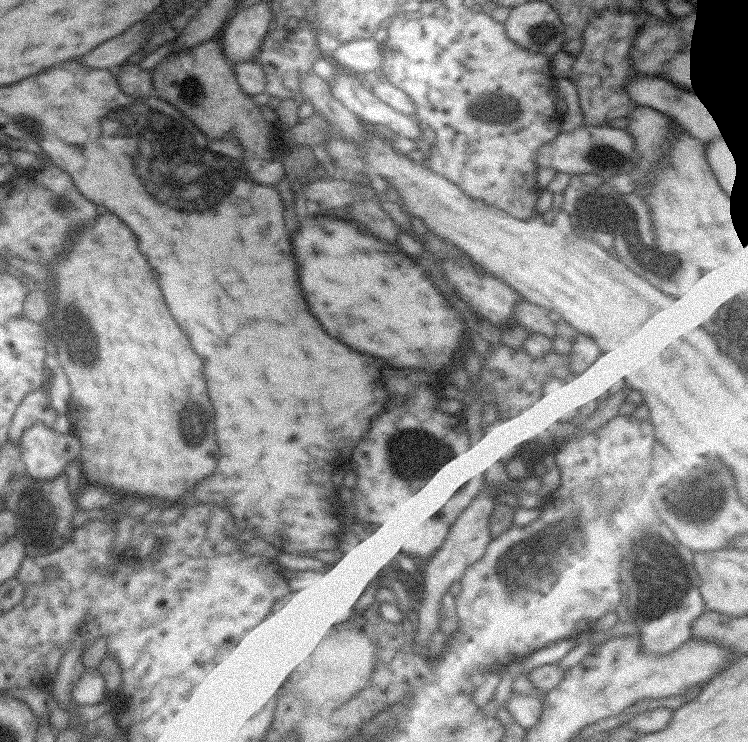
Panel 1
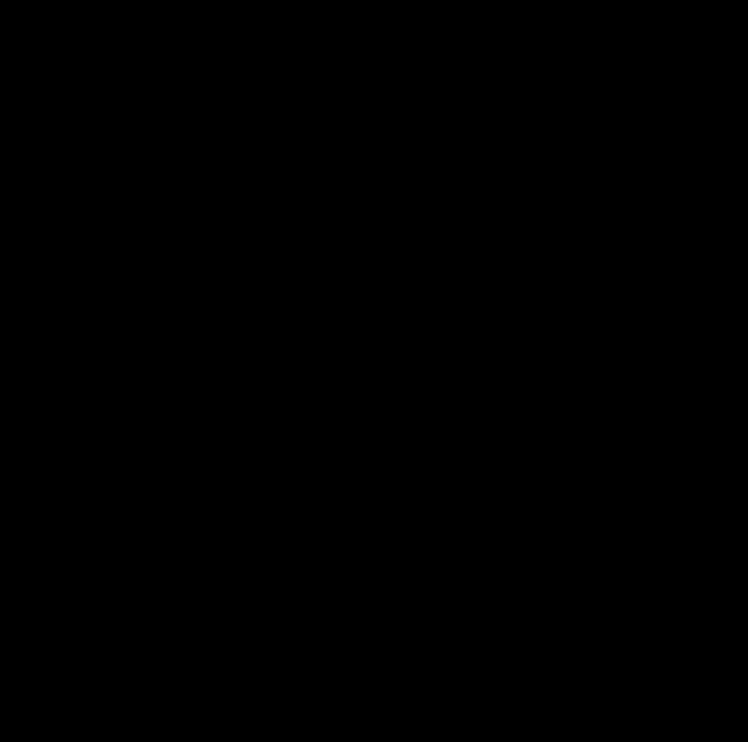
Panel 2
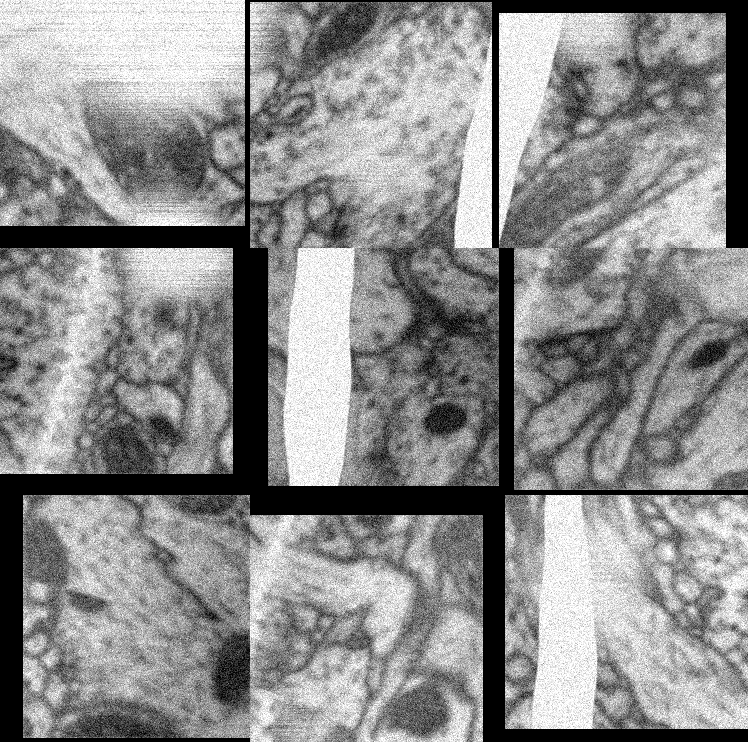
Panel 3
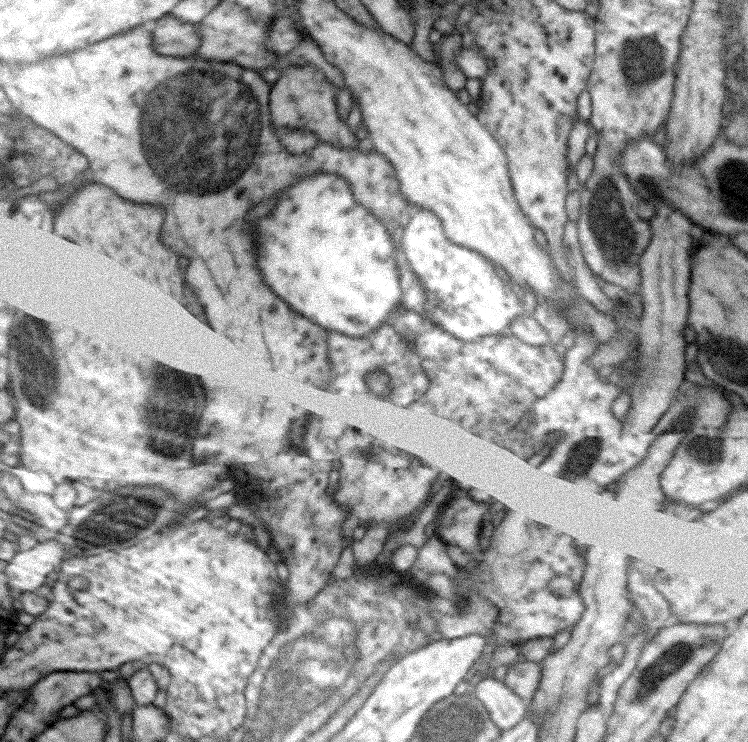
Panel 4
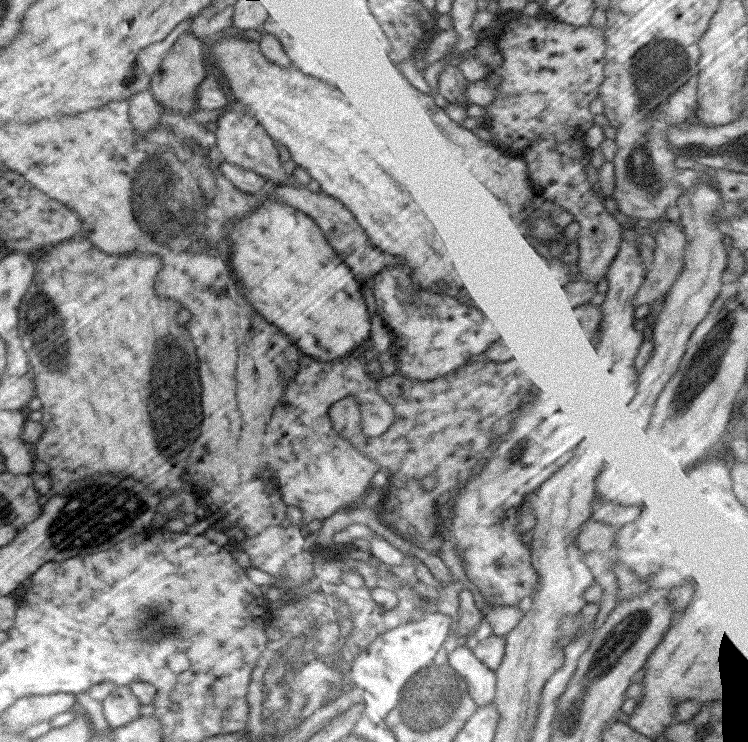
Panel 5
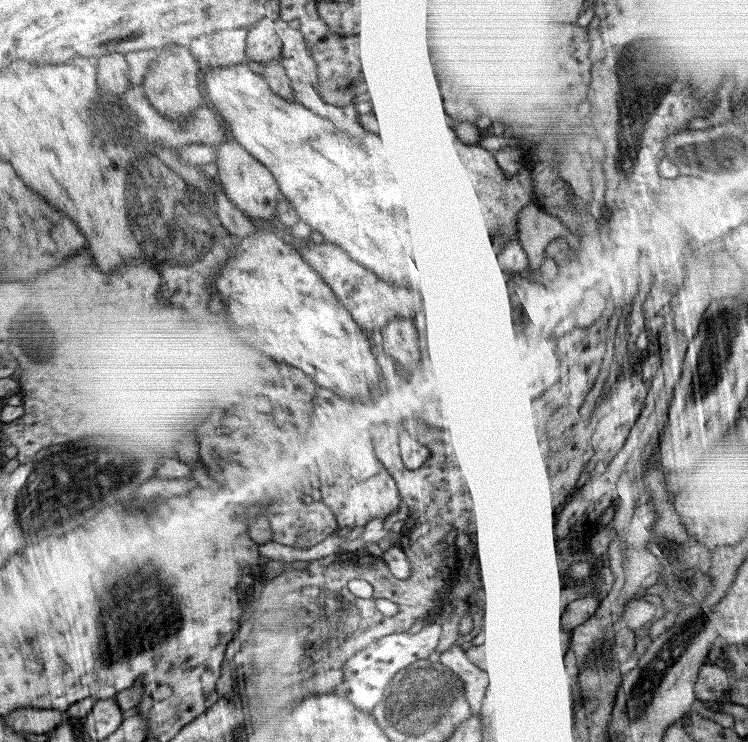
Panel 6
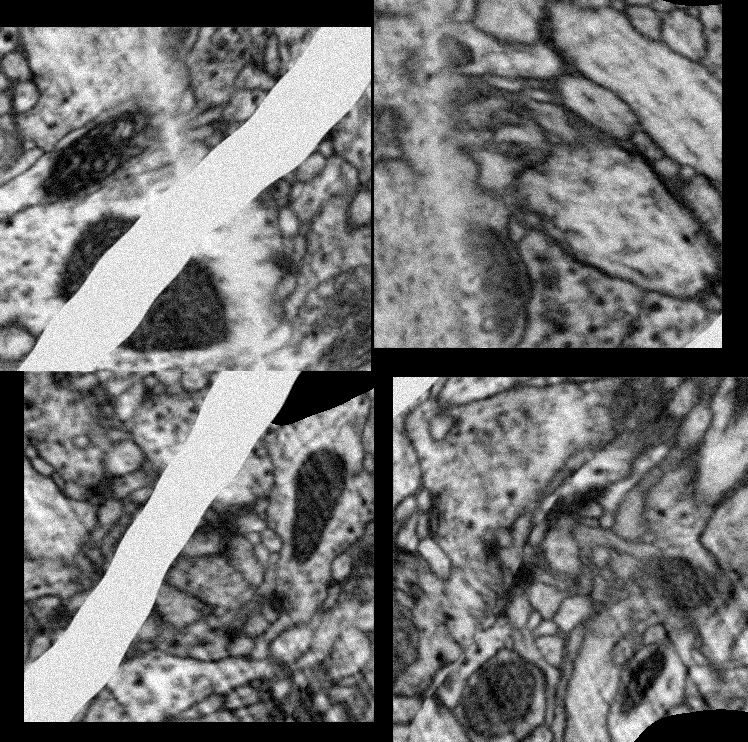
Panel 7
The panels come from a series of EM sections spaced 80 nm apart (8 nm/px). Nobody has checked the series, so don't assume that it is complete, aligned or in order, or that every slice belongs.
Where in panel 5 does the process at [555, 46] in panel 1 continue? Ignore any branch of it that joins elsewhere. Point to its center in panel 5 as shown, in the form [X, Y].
[577, 11]

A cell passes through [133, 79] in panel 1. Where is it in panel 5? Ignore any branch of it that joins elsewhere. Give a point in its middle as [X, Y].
[145, 113]

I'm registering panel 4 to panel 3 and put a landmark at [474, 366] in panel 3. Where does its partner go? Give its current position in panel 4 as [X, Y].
[459, 377]

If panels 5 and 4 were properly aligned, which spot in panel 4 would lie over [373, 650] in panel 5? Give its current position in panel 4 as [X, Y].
[389, 680]

